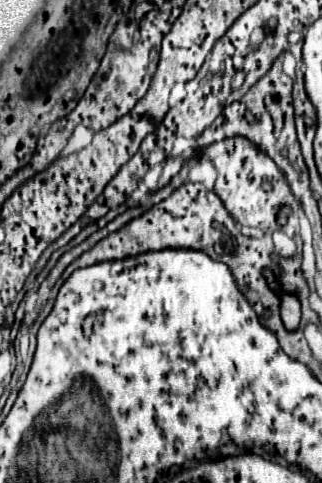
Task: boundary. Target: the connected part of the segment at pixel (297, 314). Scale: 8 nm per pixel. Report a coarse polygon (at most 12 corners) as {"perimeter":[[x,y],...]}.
{"perimeter":[[281,295],[281,319],[287,331],[299,329],[297,295]]}

